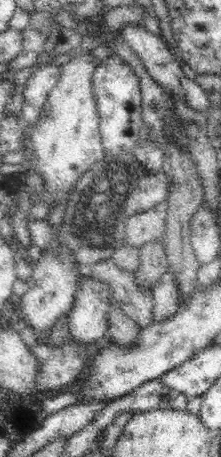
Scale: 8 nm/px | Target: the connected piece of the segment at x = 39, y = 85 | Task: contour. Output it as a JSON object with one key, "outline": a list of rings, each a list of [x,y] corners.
{"outline":[[[53,62],[41,64],[32,72],[24,85],[23,108],[20,117],[26,126],[32,126],[39,121],[49,92],[55,87],[60,76],[62,65]]]}

